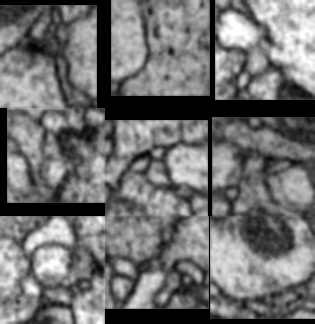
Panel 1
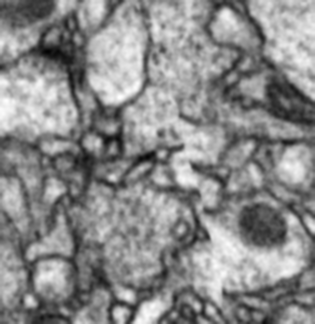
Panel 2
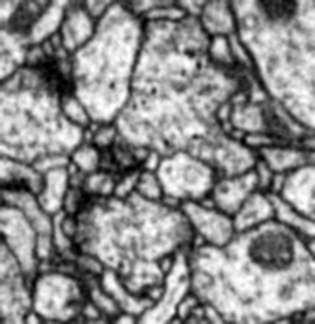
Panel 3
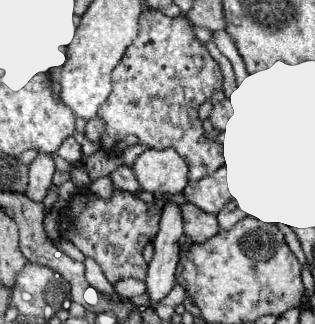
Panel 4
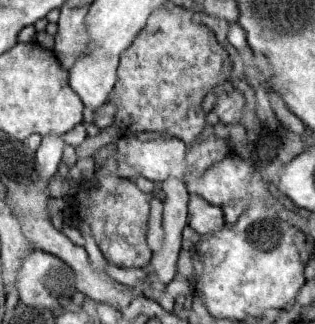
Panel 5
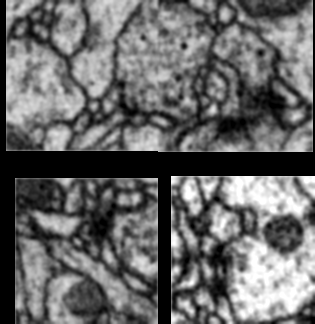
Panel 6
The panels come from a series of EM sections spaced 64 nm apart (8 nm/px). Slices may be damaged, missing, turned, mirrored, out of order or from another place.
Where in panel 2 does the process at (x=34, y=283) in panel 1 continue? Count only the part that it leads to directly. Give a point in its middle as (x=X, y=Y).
(x=31, y=301)

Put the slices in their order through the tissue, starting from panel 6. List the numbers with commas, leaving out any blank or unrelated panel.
6, 5, 4, 3, 2, 1

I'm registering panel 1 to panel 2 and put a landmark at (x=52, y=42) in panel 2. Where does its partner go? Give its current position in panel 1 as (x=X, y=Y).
(x=38, y=36)

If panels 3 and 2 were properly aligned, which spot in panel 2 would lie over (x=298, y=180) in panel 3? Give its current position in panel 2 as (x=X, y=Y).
(x=296, y=153)

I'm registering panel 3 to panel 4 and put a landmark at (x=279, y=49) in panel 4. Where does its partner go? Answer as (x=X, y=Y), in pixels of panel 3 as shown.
(x=293, y=52)

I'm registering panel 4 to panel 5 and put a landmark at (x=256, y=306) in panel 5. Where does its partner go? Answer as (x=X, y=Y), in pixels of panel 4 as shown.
(x=255, y=314)

